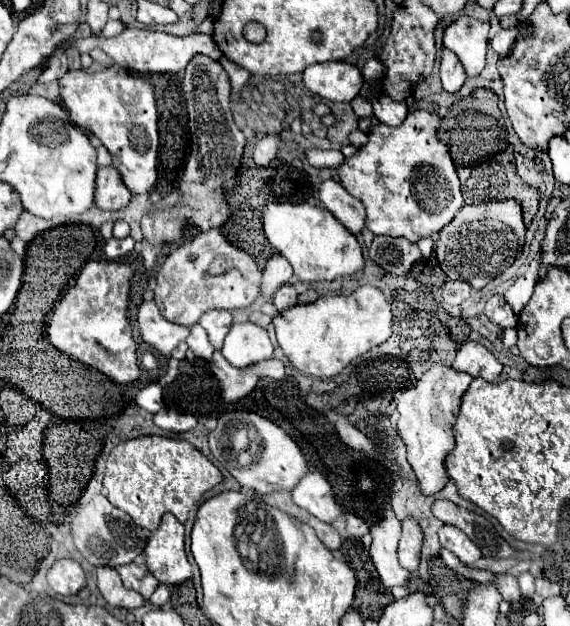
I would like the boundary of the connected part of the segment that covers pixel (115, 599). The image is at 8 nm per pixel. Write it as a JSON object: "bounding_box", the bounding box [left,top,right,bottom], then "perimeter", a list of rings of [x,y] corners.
{"bounding_box":[98,567,150,609],"perimeter":[[[98,567],[98,589],[100,589],[102,597],[114,607],[136,609],[136,607],[150,603],[138,591],[126,589],[120,581],[118,571],[112,569],[112,567]]]}

